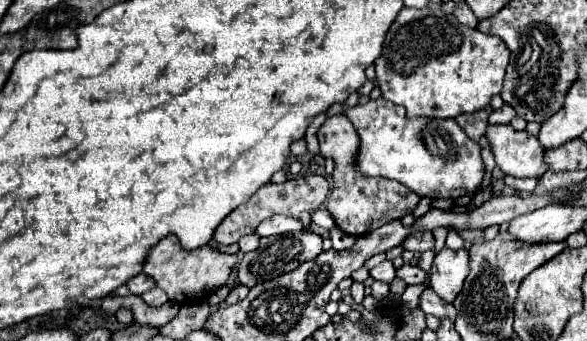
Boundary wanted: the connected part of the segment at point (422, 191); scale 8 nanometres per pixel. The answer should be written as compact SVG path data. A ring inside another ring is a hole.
M384 98L348 108L346 118L360 134L362 142L356 168L366 176L398 180L420 196L430 198L462 198L474 194L484 180L486 172L480 156L480 144L470 140L456 120L408 120L402 114L402 106L394 106Z

